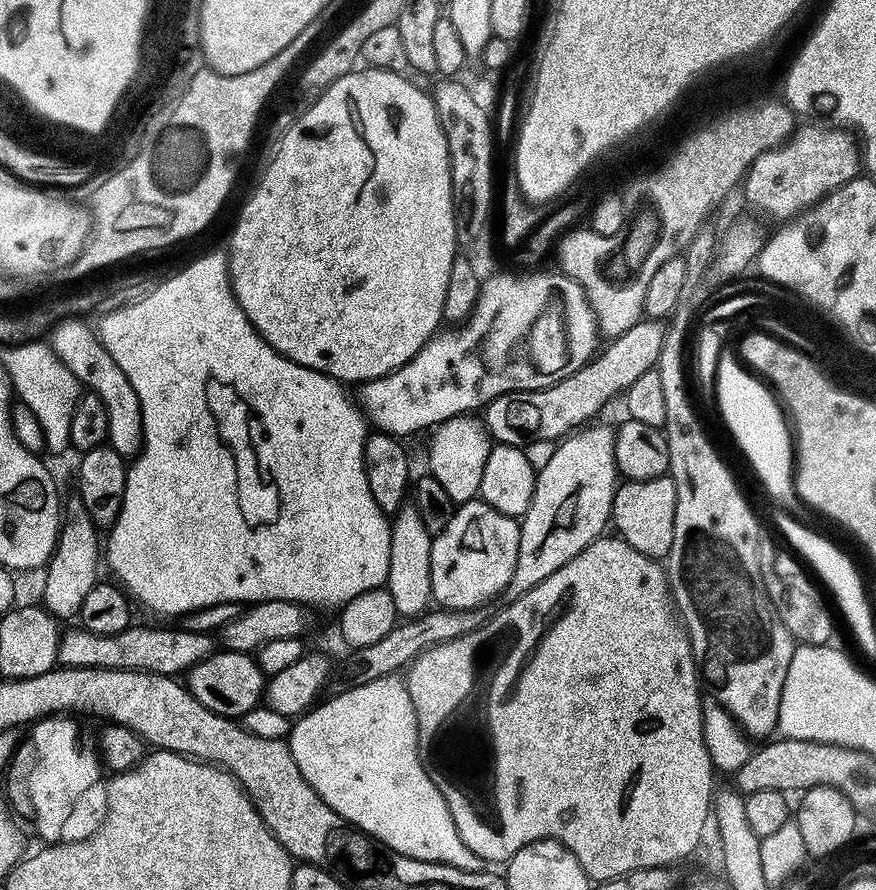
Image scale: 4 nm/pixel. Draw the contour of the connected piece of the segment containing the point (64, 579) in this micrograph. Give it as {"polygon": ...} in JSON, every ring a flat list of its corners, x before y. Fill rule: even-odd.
{"polygon":[[72,498,69,504,67,501,62,508,62,523,60,536,56,540,56,549,53,550,42,572,44,575,42,606,61,622,67,622,71,616,79,617,86,594,89,594,98,582,100,564,102,568,102,540,96,535,98,535,96,523,90,518,90,514,86,514,86,506,82,506,79,498]]}

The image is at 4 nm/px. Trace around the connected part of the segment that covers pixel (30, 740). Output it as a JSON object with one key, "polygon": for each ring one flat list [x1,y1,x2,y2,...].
{"polygon":[[64,714,43,717,27,729,26,735,11,758,8,776,12,779,11,795,22,807,28,808,32,824,44,842,62,833,69,804,77,792,81,792,96,777,96,769,102,761,95,751,80,745,80,732,75,719]]}

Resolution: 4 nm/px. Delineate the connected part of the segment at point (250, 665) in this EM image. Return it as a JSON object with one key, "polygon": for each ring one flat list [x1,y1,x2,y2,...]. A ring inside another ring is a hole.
{"polygon":[[230,650,215,651,209,657,191,666,187,671,186,687,198,702,212,713,242,718,255,711,263,699,266,677,259,661,249,653]]}

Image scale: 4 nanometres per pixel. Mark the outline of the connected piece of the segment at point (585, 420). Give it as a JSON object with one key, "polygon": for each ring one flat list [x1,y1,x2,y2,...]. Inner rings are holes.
{"polygon":[[642,318,632,326,630,330,611,339,605,348,603,345,602,351,593,356,589,363,583,364,578,371,570,374,565,380,560,381,560,383,552,384,548,388,539,388,533,392,507,392,498,398,494,398,482,412,482,423,484,427,487,428,489,437,491,437,496,444,523,446,536,439,550,439,556,442,585,427,589,422,595,421,597,417,599,417,596,415,598,415,616,395,619,394,620,396,626,393,628,388,634,384,642,374,655,369,666,332,667,325,665,321]]}

